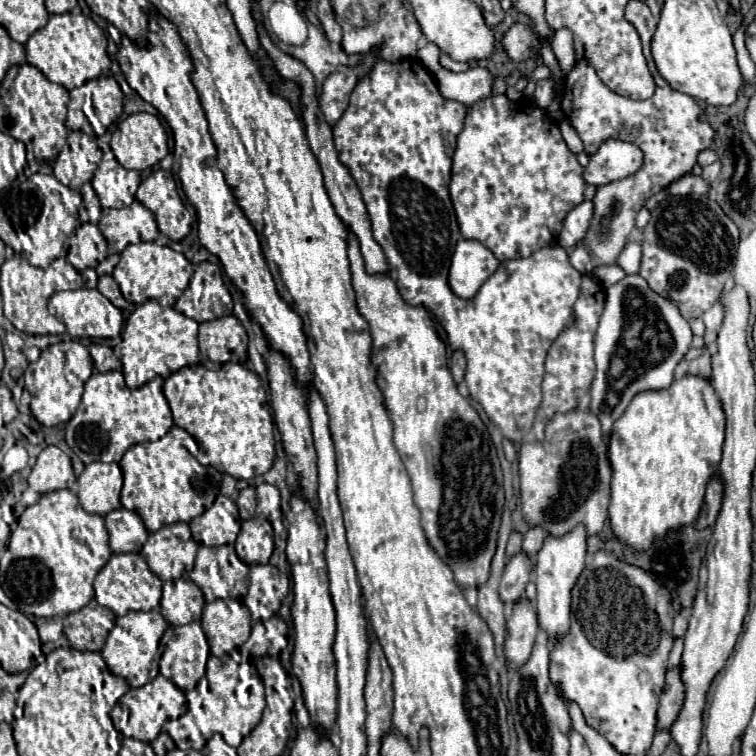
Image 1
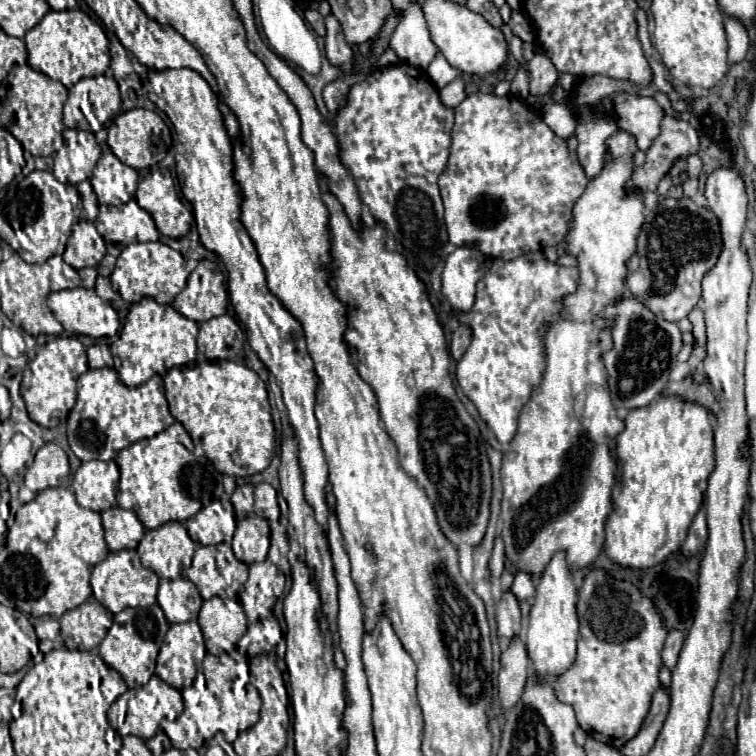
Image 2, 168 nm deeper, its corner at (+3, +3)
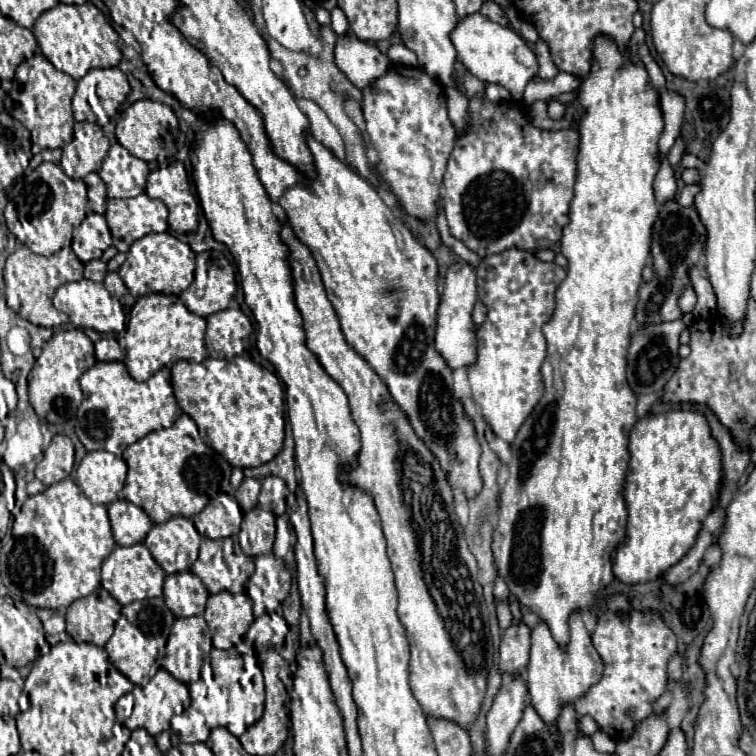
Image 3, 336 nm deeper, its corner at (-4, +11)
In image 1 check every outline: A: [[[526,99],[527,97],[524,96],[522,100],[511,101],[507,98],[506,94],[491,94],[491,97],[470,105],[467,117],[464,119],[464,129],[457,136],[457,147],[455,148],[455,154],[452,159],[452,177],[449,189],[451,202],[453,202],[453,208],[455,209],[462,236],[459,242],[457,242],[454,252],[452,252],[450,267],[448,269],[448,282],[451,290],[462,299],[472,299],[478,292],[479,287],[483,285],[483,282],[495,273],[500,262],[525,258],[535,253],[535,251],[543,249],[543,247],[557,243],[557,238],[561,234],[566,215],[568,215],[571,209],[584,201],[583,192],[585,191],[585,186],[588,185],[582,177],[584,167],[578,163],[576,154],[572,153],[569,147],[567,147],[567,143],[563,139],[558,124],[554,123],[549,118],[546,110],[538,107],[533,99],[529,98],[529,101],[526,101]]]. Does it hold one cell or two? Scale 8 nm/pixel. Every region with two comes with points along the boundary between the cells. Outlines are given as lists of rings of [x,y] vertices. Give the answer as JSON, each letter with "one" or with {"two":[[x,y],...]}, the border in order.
{"A":{"two":[[461,237],[478,240],[500,261]]}}

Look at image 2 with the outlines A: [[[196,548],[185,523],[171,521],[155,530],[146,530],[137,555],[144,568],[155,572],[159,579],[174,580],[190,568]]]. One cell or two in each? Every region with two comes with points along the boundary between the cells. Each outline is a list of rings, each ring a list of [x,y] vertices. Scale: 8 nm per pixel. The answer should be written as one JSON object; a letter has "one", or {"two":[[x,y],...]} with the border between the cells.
{"A":"one"}

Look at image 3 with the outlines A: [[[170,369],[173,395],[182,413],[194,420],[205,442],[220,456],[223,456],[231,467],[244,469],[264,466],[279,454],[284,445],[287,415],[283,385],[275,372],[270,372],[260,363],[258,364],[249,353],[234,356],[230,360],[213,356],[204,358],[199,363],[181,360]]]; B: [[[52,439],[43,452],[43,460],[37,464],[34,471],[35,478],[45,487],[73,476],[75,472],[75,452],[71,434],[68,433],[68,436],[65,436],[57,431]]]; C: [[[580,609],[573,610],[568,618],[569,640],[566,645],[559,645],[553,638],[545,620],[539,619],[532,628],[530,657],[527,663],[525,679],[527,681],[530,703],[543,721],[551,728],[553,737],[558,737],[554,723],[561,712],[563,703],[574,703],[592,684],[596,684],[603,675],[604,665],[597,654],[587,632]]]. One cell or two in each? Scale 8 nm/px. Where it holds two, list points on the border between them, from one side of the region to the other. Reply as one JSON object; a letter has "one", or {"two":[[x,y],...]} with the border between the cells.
{"A":"one","B":"one","C":"one"}

